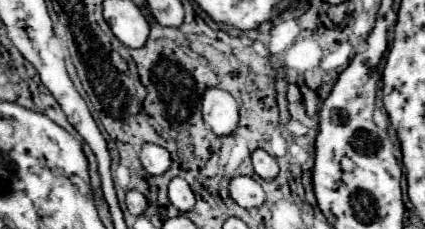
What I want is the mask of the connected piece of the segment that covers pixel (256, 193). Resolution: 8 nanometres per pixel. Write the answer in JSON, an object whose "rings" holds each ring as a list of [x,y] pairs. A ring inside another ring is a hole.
{"rings":[[[234,177],[230,181],[230,197],[244,209],[260,207],[264,203],[264,191],[252,177]]]}

